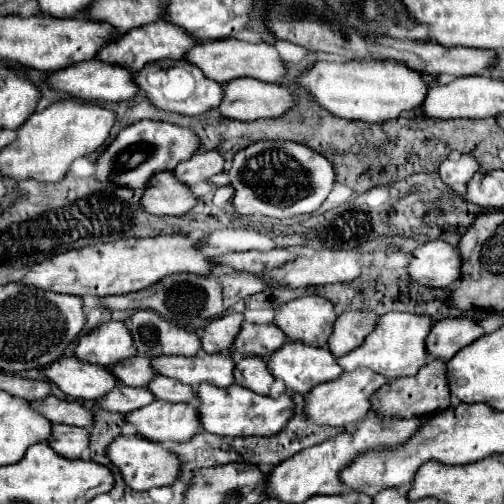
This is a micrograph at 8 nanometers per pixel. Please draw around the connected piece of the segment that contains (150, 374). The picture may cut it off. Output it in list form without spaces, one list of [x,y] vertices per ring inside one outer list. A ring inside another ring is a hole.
[[[132,356],[120,364],[110,364],[108,370],[126,386],[146,386],[156,376],[146,356]]]

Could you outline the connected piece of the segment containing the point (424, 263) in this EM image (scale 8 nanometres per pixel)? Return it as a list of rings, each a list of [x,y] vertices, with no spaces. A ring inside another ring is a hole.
[[[434,240],[420,244],[406,266],[408,276],[416,284],[428,288],[452,288],[460,278],[460,254],[454,246],[444,240]]]

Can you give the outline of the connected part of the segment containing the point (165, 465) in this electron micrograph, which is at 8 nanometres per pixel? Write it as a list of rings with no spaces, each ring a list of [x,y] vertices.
[[[118,436],[110,446],[108,446],[108,460],[120,470],[124,482],[132,490],[150,490],[154,486],[170,486],[176,476],[178,476],[178,458],[162,448],[156,442],[150,442],[140,436]]]

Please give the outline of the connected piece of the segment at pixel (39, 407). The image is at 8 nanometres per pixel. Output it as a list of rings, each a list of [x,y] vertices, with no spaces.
[[[46,396],[44,400],[30,402],[30,406],[54,424],[70,424],[82,428],[88,428],[88,424],[92,424],[92,414],[86,408],[82,408],[78,402]]]

